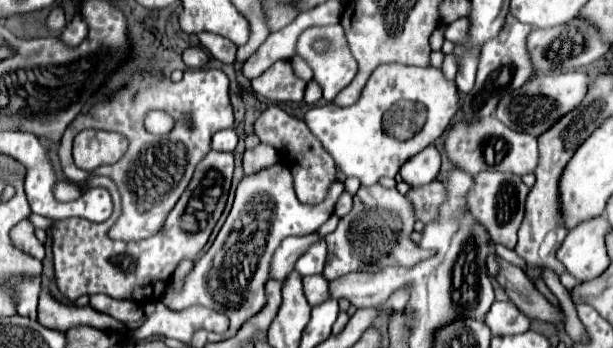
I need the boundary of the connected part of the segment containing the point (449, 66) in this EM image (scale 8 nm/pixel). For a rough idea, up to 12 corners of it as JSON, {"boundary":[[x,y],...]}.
{"boundary":[[454,53],[444,55],[442,73],[448,79],[456,77],[458,59]]}

